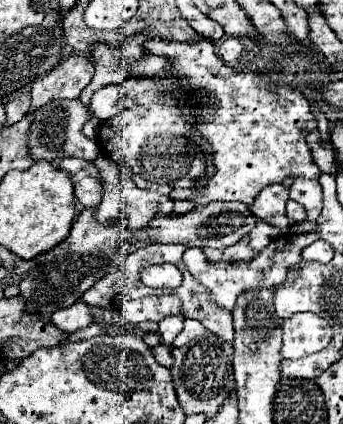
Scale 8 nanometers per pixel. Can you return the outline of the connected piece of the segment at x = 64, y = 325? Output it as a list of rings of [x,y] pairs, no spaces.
[[[77,301],[77,303],[73,303],[67,309],[55,311],[55,315],[51,315],[51,321],[59,329],[63,329],[67,333],[73,333],[77,329],[85,329],[87,325],[91,325],[93,323],[93,317],[91,317],[89,305],[85,305],[83,301]]]

